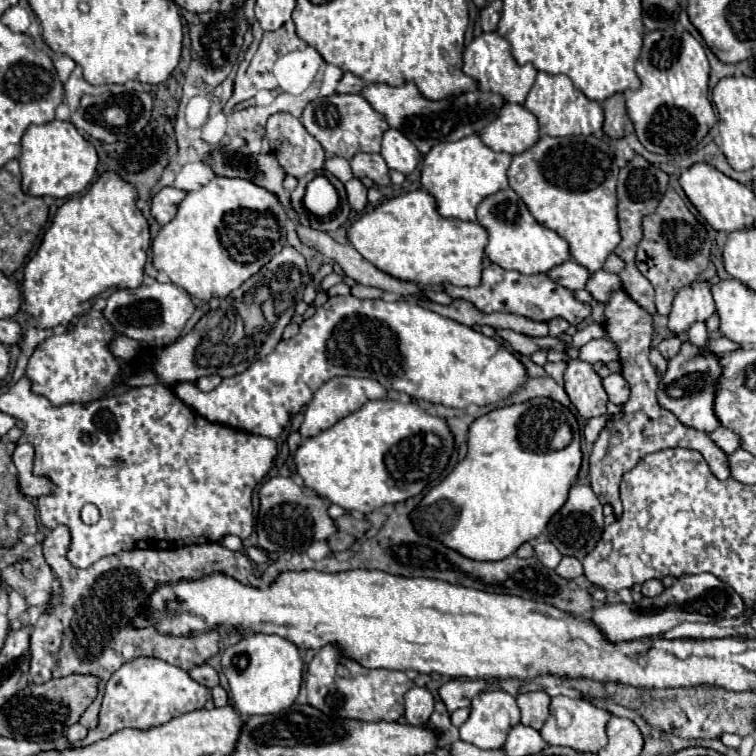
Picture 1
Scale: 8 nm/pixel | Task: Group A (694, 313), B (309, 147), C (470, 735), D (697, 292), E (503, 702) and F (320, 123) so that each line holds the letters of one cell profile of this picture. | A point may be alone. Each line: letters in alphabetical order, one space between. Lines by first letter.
A D
B
C E
F

